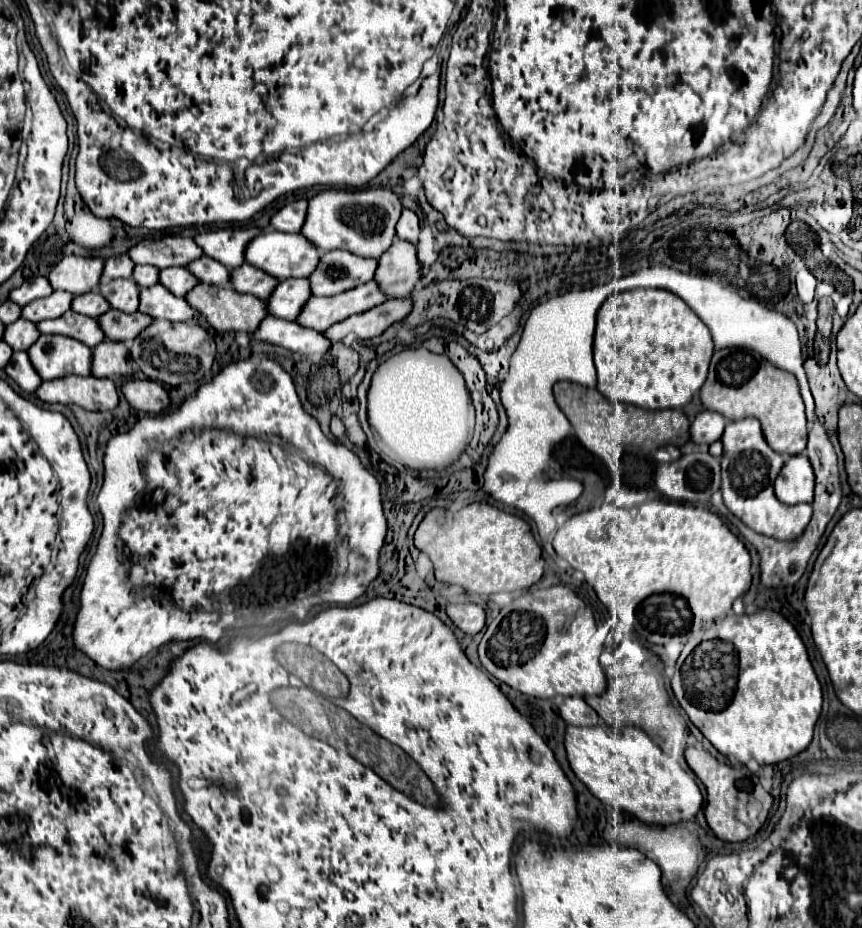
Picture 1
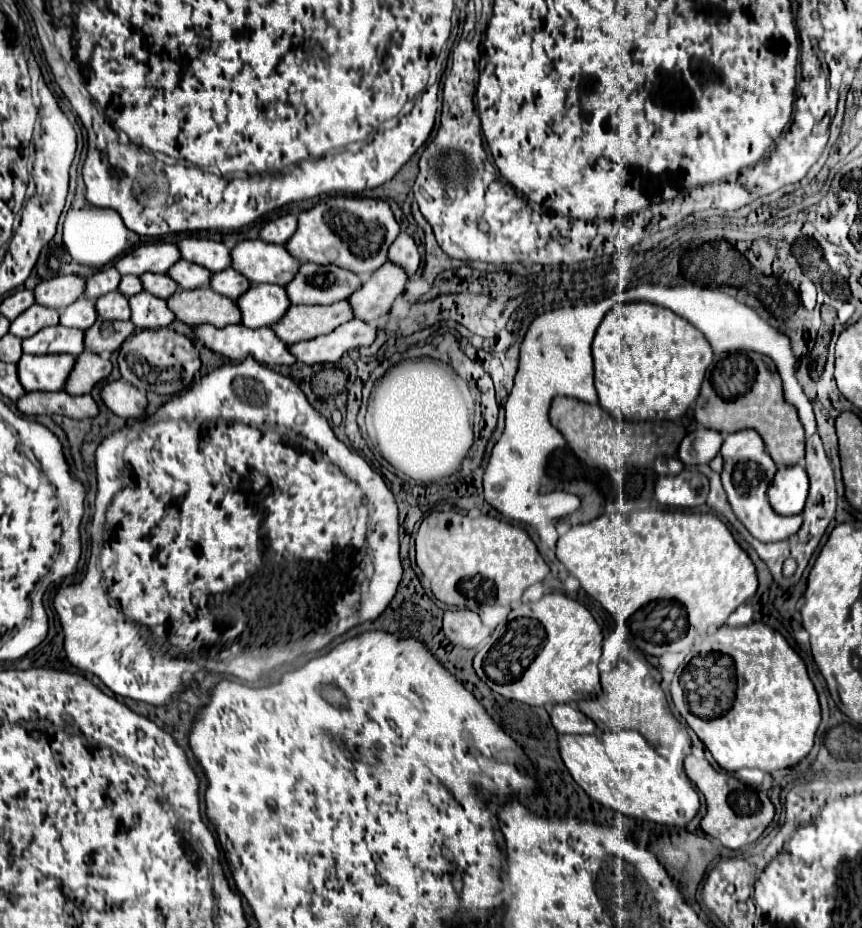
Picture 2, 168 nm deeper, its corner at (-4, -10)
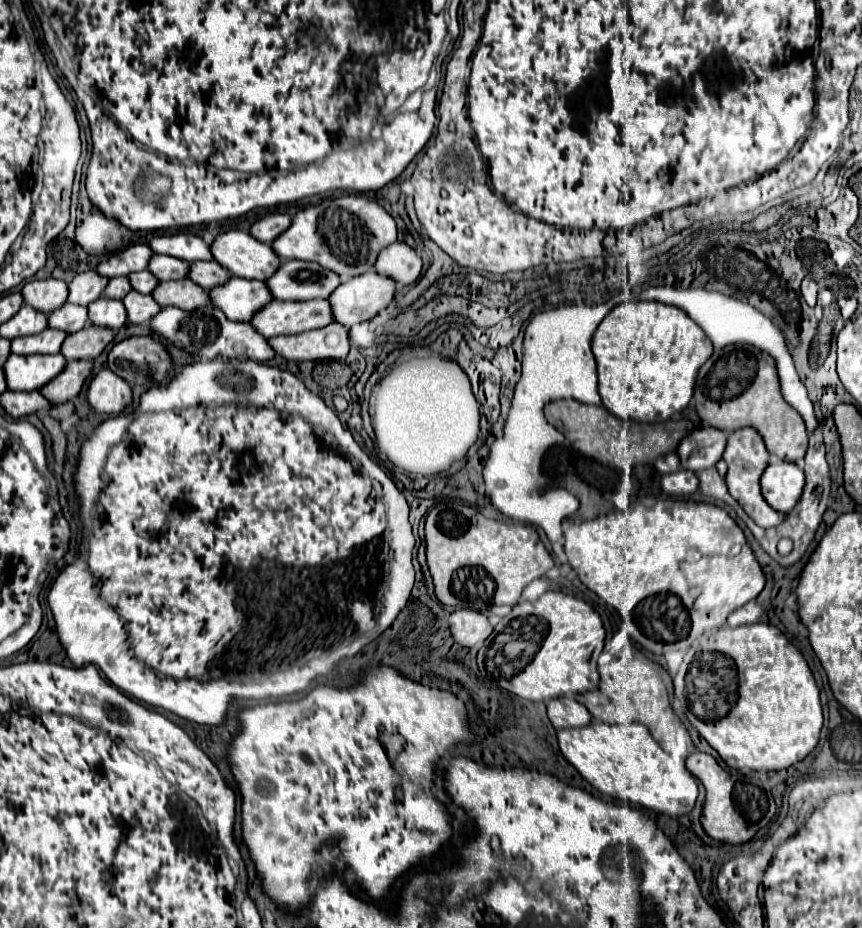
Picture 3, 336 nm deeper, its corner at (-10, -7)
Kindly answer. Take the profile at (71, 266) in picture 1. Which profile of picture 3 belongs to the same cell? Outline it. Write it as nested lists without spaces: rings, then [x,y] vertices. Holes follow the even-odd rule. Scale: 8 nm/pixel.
[[[54,278],[32,280],[24,284],[22,298],[24,298],[24,304],[36,308],[38,312],[50,314],[66,302],[68,284],[62,280],[54,280]]]

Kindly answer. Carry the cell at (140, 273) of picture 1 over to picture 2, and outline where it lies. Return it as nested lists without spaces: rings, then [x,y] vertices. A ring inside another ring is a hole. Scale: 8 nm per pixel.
[[[124,275],[122,281],[120,281],[120,287],[118,287],[118,291],[124,293],[124,295],[128,295],[128,297],[140,293],[142,289],[144,289],[144,287],[142,287],[142,283],[140,283],[140,277],[134,277],[134,275]]]

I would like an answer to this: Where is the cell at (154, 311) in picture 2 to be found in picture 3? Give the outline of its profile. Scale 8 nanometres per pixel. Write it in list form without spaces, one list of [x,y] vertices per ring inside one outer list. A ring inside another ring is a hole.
[[[134,290],[128,296],[124,296],[122,304],[126,308],[126,318],[130,324],[144,324],[160,310],[160,306],[154,302],[152,296],[144,296]]]

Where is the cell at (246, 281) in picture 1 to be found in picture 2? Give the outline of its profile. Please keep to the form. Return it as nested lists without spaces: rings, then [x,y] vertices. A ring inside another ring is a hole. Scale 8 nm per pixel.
[[[226,269],[226,271],[220,271],[220,273],[212,275],[210,287],[214,291],[218,291],[220,295],[236,301],[244,291],[248,291],[248,287],[252,287],[252,283],[248,283],[248,279],[244,279],[238,271]]]

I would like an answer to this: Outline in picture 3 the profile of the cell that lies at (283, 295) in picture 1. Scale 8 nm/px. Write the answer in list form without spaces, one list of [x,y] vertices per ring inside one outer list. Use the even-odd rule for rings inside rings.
[[[228,278],[228,284],[220,284],[220,288],[210,290],[210,304],[220,308],[230,320],[248,322],[254,312],[264,308],[272,294],[268,292],[266,284],[260,280],[246,280],[246,278]]]

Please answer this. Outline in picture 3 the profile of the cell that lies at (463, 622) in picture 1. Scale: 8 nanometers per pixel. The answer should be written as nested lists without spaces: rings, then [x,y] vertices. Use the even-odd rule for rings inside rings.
[[[454,610],[448,616],[448,624],[454,642],[464,648],[484,642],[492,634],[492,624],[482,612],[476,610]]]

